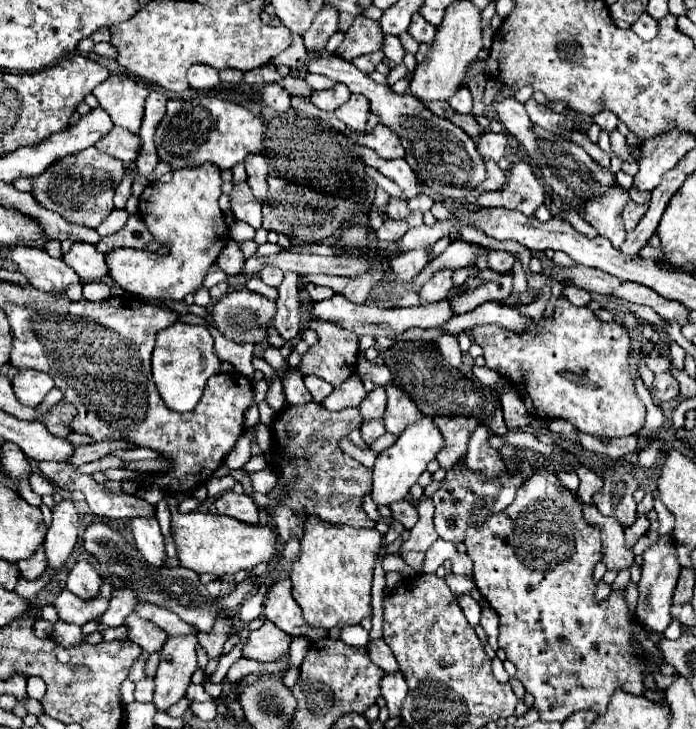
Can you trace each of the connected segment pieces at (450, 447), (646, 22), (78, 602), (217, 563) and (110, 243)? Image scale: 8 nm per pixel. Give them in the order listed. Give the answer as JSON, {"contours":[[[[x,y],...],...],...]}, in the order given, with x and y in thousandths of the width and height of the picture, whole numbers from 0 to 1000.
{"contours":[[[[626,572],[624,580],[638,599],[638,613],[626,630],[632,632],[632,641],[647,643],[670,627],[672,605],[675,605],[675,597],[681,594],[681,588],[687,586],[687,575],[678,575],[678,572]]],[[[922,18],[920,26],[908,34],[908,43],[911,43],[920,53],[931,56],[931,53],[940,53],[940,51],[943,51],[943,45],[945,45],[945,32],[943,32],[931,18]]],[[[149,791],[149,800],[138,819],[115,822],[106,813],[101,813],[98,808],[92,808],[86,813],[86,819],[78,824],[78,833],[83,835],[83,844],[89,852],[121,857],[121,855],[144,846],[144,841],[149,841],[155,835],[161,811],[164,811],[164,800],[155,791]]],[[[276,701],[267,706],[247,704],[247,734],[261,778],[282,786],[305,786],[310,791],[336,789],[345,781],[359,783],[371,772],[388,772],[397,764],[397,731],[385,720],[356,720],[328,706],[305,706]]],[[[190,298],[172,317],[155,322],[155,325],[147,325],[141,331],[141,344],[147,347],[155,347],[161,342],[170,342],[170,339],[193,339],[193,342],[207,342],[210,333],[218,331],[218,322],[210,317],[210,309],[207,309],[207,317],[204,317],[204,300],[198,298]]]]}

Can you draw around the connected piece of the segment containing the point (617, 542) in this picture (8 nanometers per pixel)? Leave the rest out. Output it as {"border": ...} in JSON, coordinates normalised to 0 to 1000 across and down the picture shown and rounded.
{"border":[[[825,676],[825,684],[836,693],[836,704],[839,704],[842,717],[851,720],[851,723],[859,723],[862,731],[865,731],[865,772],[874,781],[888,781],[888,783],[897,781],[897,778],[905,778],[911,772],[911,759],[899,748],[897,723],[885,712],[868,709],[856,698],[856,693],[836,690],[830,676]]]}

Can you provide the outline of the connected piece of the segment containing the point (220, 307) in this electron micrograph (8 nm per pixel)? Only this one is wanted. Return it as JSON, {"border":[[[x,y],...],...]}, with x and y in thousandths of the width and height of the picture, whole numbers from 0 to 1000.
{"border":[[[348,396],[322,405],[305,421],[310,451],[339,471],[374,471],[382,465],[382,449],[371,446],[371,435],[365,429],[397,432],[397,418],[379,405]]]}

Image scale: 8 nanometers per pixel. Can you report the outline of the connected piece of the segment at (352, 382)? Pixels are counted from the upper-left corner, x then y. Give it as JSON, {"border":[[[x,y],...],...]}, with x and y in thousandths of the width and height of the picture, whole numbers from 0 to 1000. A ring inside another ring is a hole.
{"border":[[[506,514],[466,547],[466,558],[474,564],[489,564],[494,558],[514,558],[523,545],[526,534],[520,528],[520,520],[514,514]]]}

